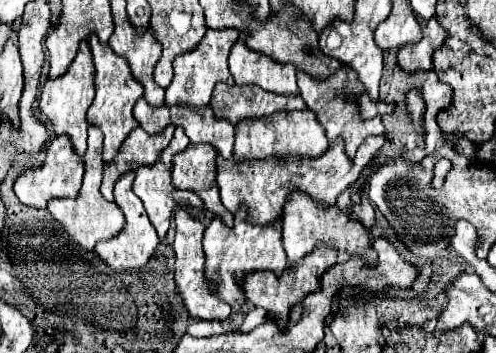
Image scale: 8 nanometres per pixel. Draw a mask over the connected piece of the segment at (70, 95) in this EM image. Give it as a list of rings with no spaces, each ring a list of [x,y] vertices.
[[[88,39],[82,41],[76,59],[70,69],[56,79],[50,79],[40,95],[40,111],[50,119],[56,135],[70,135],[72,145],[78,155],[86,153],[86,111],[94,99],[94,65],[90,65],[90,47]]]

